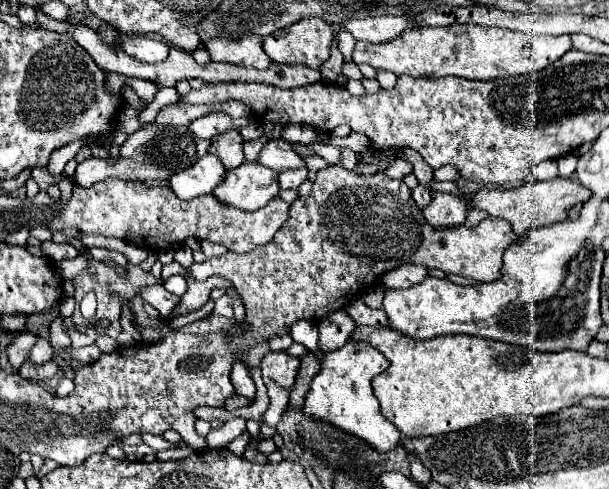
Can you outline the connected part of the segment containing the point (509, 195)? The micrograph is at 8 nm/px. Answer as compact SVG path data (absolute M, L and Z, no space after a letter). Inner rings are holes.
M554 177L548 181L532 181L524 183L514 189L480 189L478 193L472 195L472 207L484 209L490 213L490 217L500 217L506 219L512 225L512 231L522 237L532 229L538 227L548 227L560 221L568 219L568 213L574 205L584 203L592 197L592 191L588 191L582 183L576 179L566 179L566 177Z

